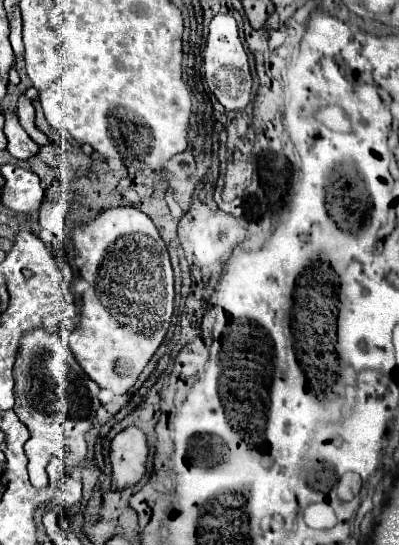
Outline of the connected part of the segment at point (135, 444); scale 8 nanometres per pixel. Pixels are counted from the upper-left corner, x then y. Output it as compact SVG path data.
M128 427L120 431L110 443L110 461L114 487L124 489L138 483L146 475L148 459L148 439L146 433L138 427Z

